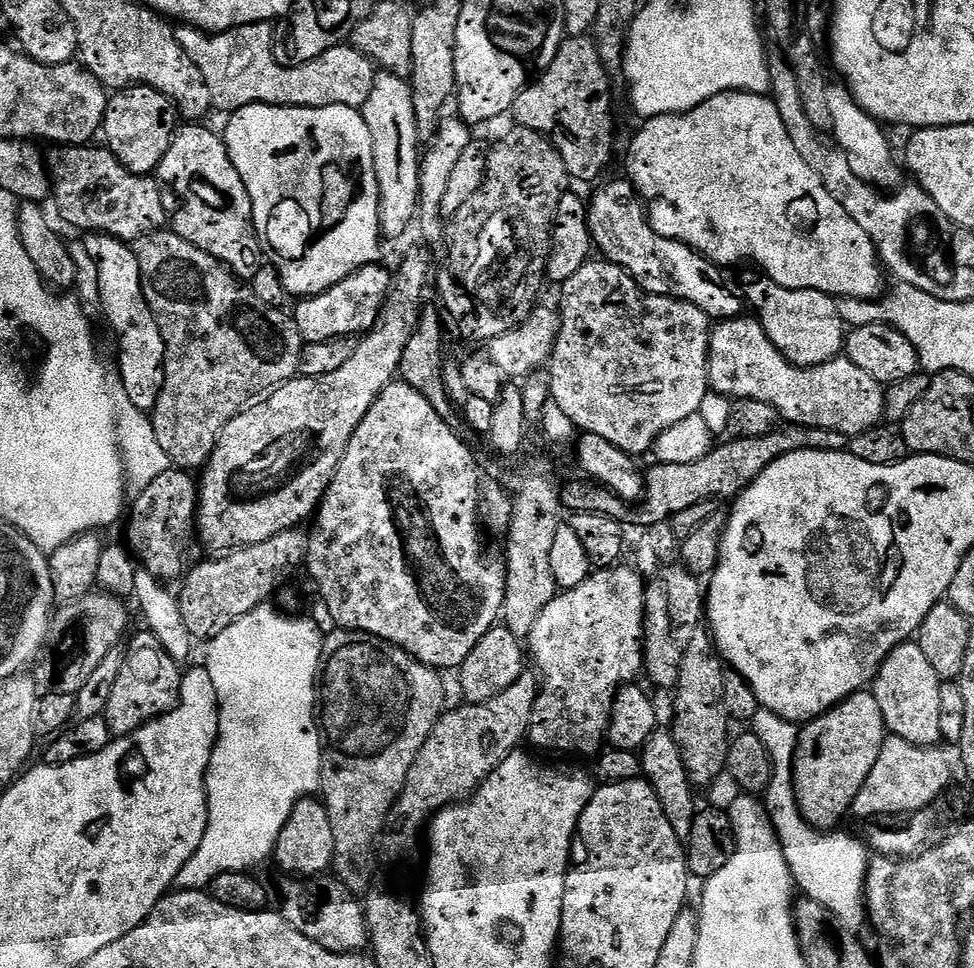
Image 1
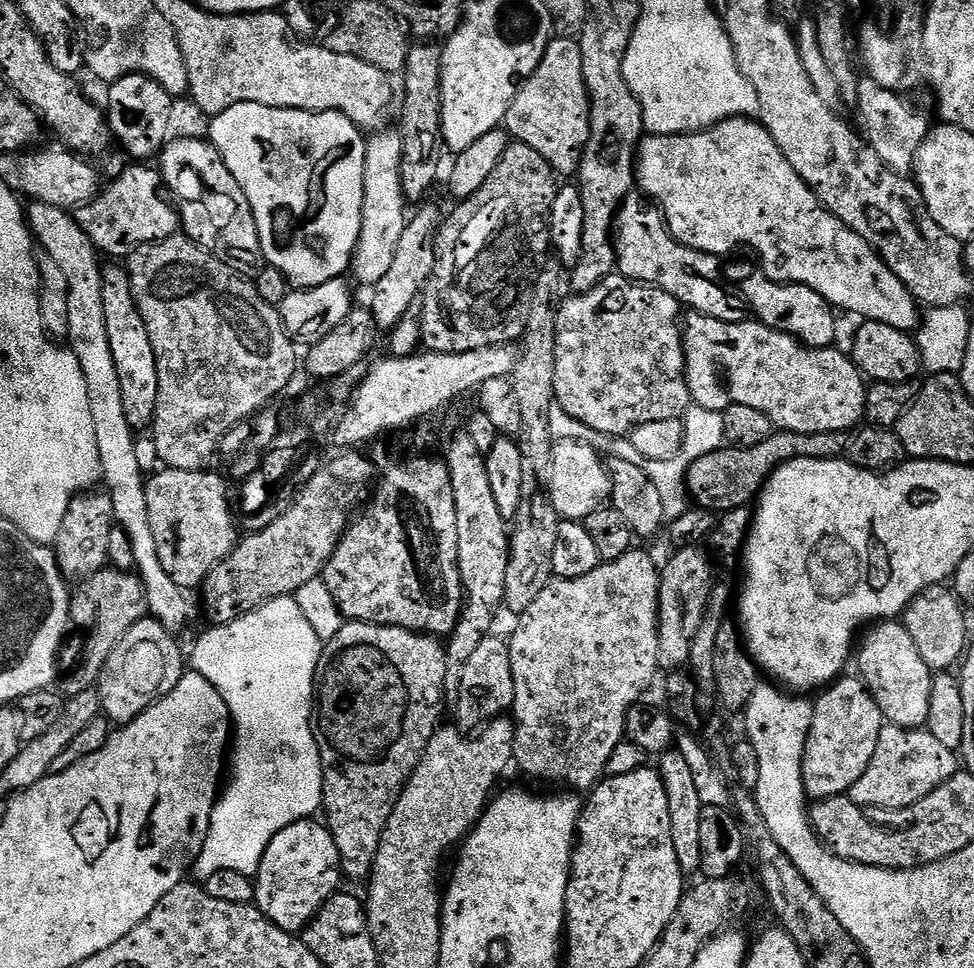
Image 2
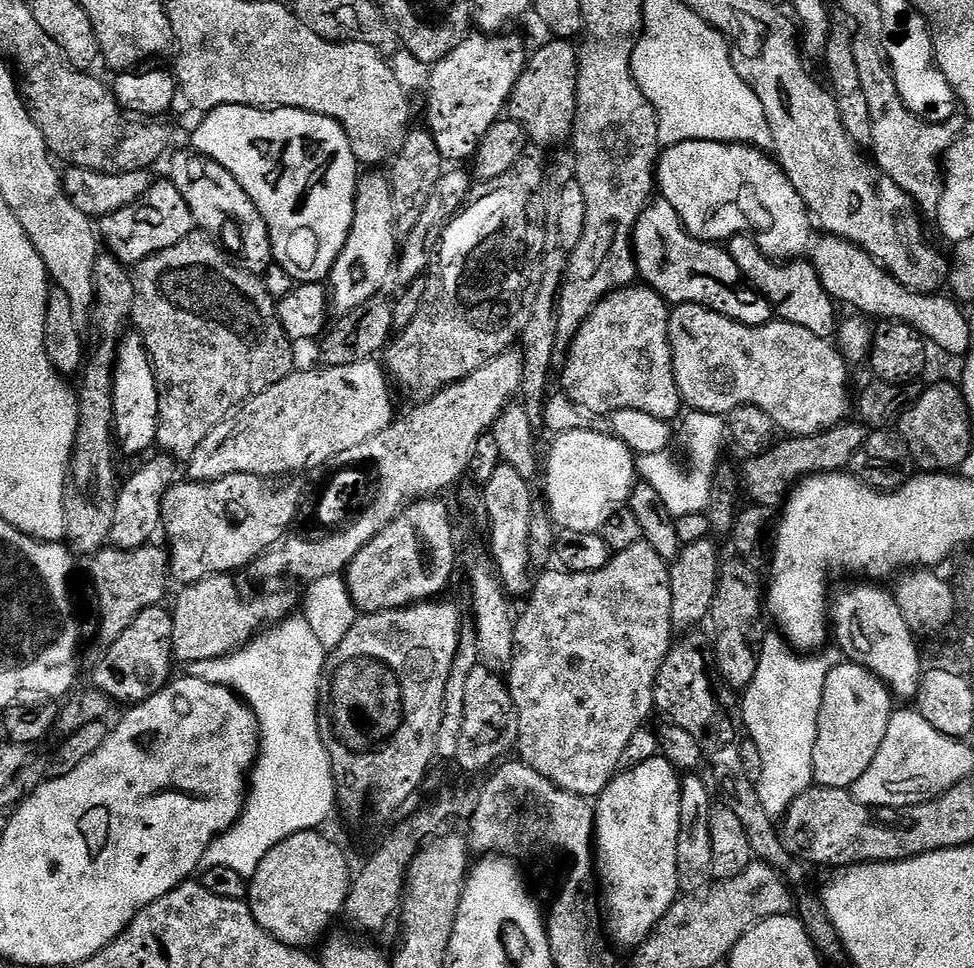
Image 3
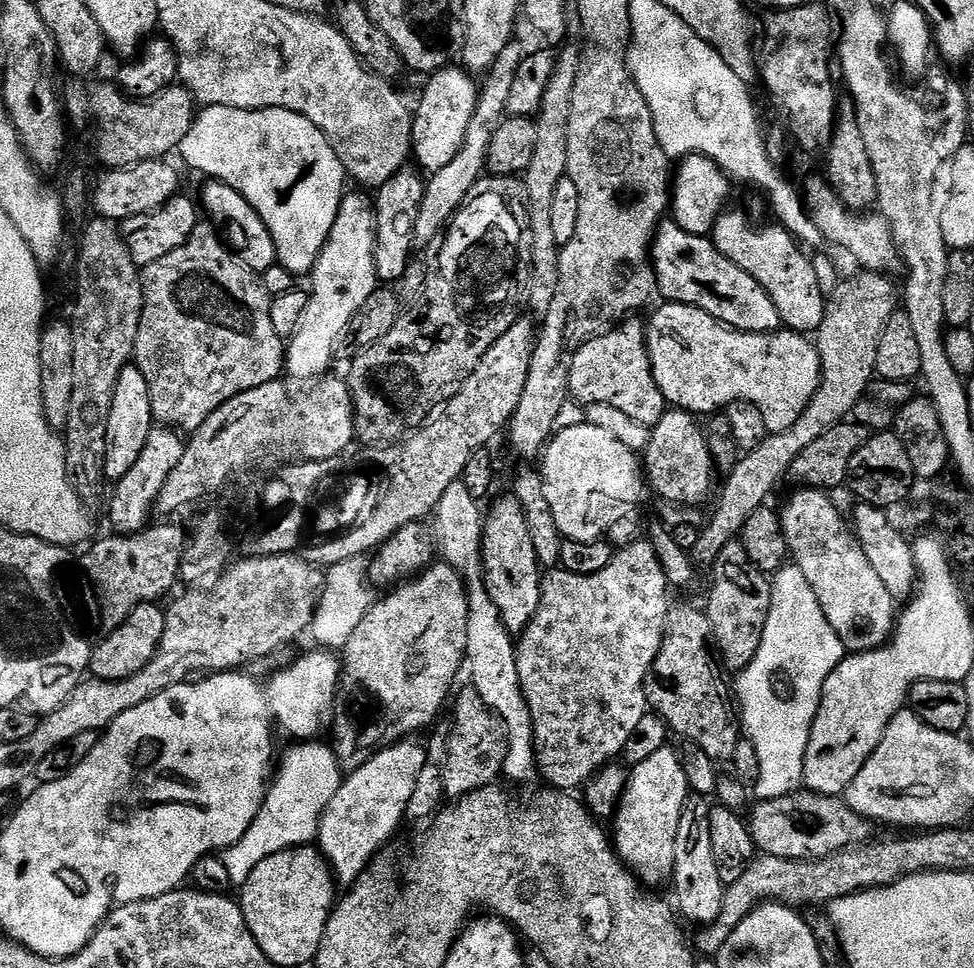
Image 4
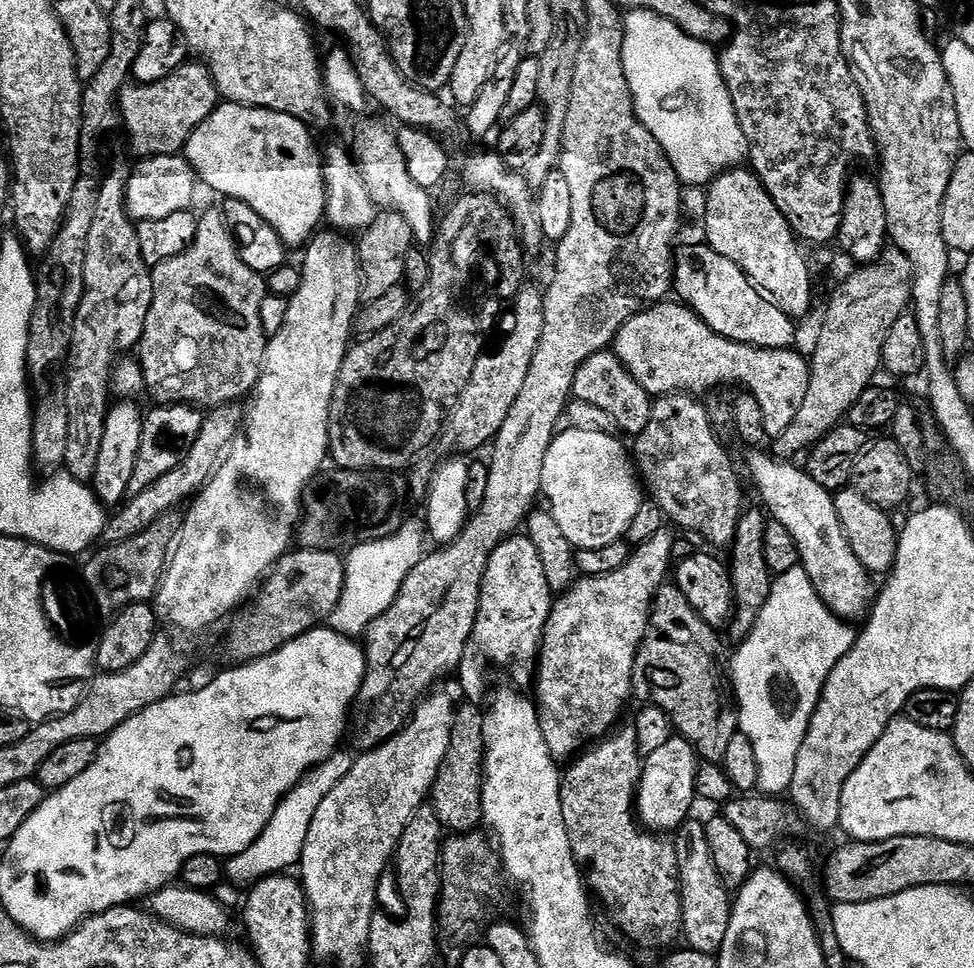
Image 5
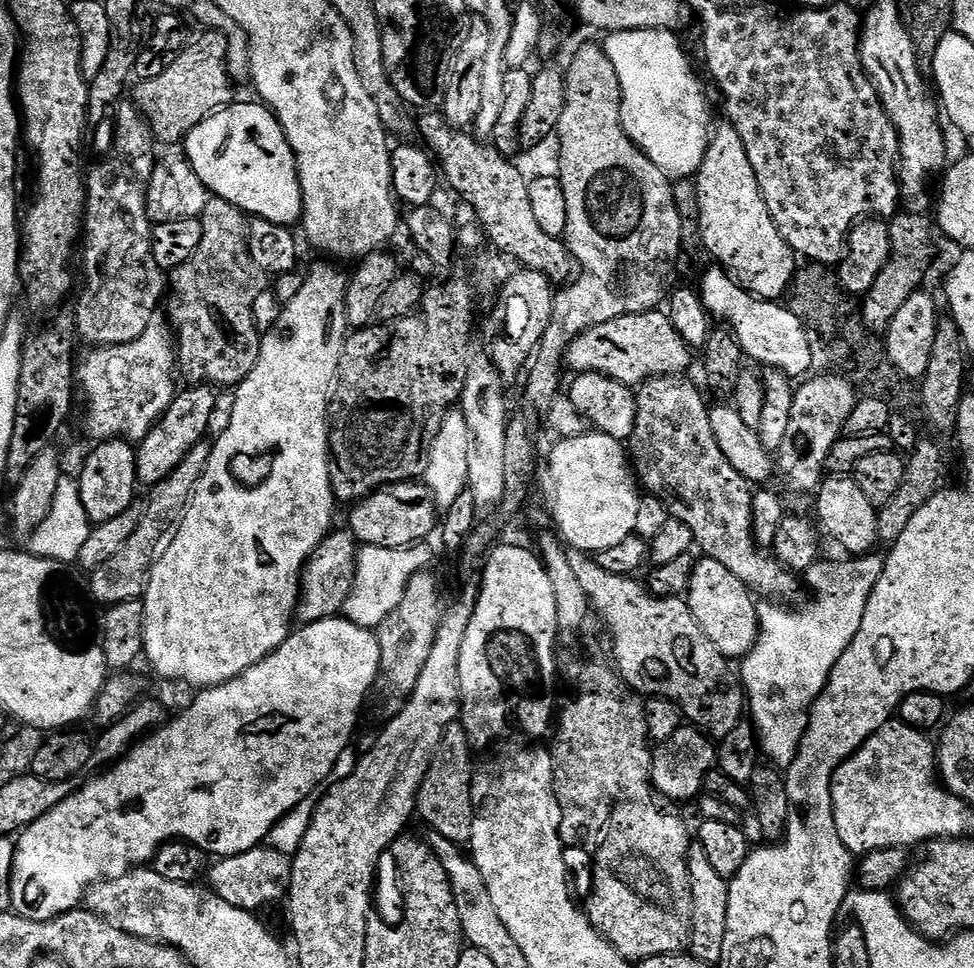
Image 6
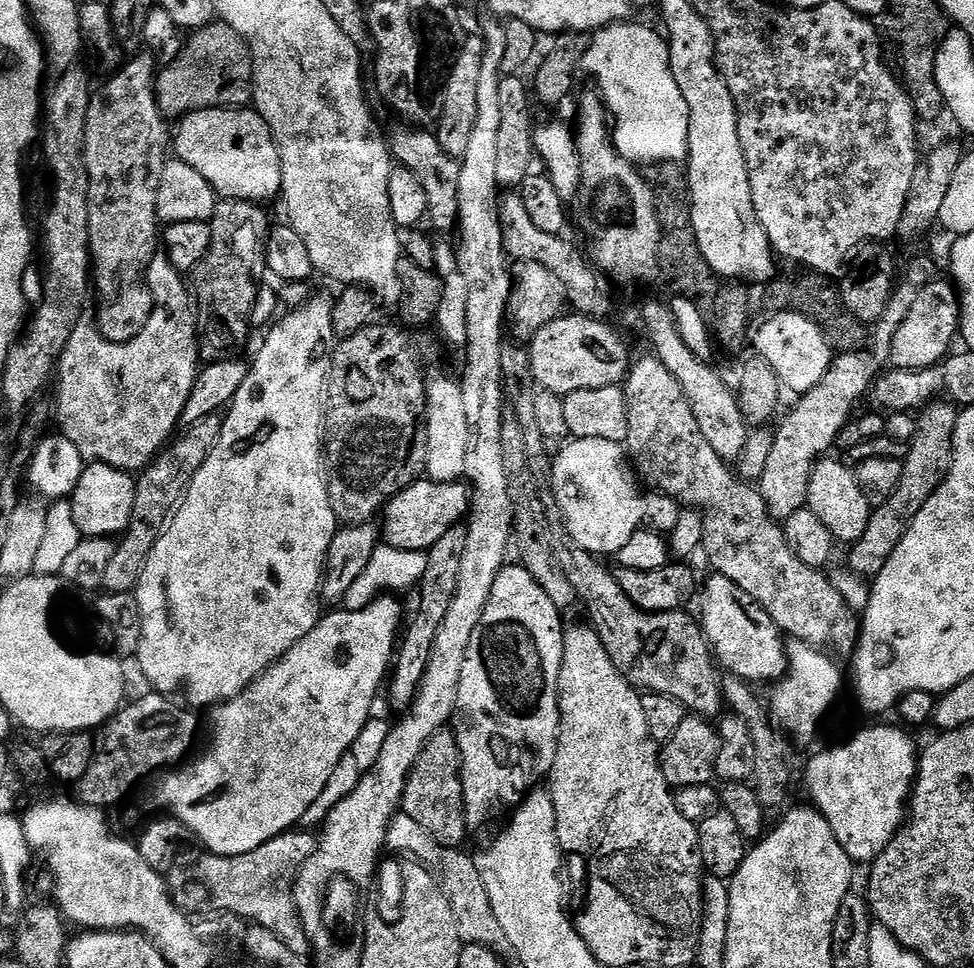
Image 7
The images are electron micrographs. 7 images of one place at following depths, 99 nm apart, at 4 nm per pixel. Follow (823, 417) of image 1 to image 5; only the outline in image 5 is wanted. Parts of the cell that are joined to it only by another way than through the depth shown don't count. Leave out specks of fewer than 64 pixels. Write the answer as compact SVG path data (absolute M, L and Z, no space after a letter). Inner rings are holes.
M661 302L645 308L622 330L618 330L614 341L614 351L616 357L626 366L626 370L646 390L649 396L659 398L671 396L673 394L708 394L721 386L732 386L737 384L737 389L750 393L754 398L758 398L758 406L762 406L762 419L766 421L766 434L769 438L775 438L794 422L794 414L802 406L802 398L806 398L808 389L809 361L804 360L792 348L779 348L770 350L769 348L756 348L752 344L736 344L732 340L727 340L725 336L719 336L702 317L697 316L691 308L683 303L668 304Z

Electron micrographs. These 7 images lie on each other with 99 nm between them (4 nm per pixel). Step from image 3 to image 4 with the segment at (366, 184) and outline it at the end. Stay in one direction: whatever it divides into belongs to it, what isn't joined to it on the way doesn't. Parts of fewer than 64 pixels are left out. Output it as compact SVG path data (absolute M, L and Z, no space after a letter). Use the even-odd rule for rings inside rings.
M349 191L340 203L338 218L330 230L318 262L312 267L312 293L307 293L300 324L286 344L286 372L296 380L315 381L329 371L332 355L341 343L350 318L378 287L376 275L376 210L363 191Z

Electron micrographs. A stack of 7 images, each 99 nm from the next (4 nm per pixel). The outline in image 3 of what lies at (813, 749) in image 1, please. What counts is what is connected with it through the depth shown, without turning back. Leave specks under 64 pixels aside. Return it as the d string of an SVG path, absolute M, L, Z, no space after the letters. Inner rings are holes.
M841 662L832 668L826 678L822 693L821 712L818 714L818 726L812 751L812 778L822 788L851 789L862 774L874 762L874 754L878 754L878 746L882 746L882 738L886 738L886 726L894 711L894 697L888 688L870 670L851 662Z

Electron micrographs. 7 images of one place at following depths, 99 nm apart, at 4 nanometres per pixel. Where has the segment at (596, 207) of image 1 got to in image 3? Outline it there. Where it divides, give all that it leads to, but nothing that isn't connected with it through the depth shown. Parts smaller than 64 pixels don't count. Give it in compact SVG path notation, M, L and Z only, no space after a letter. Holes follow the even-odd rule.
M663 198L649 202L637 218L632 231L632 251L636 258L639 279L656 291L663 300L667 300L669 305L696 304L700 308L708 308L712 312L722 314L736 324L745 324L751 328L762 326L773 319L772 307L764 301L764 297L755 288L745 283L732 255L719 243L691 236L681 224L674 206L670 206L670 202L666 202Z

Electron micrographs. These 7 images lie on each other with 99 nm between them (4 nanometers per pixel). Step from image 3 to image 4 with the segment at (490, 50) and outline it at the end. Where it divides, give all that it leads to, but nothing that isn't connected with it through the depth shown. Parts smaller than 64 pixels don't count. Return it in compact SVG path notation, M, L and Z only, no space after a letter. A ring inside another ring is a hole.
M460 66L442 68L427 77L428 85L420 96L420 105L417 108L415 105L412 118L412 156L425 173L443 170L454 159L454 154L458 154L464 131L480 97L477 81L475 84L471 79L475 80Z

